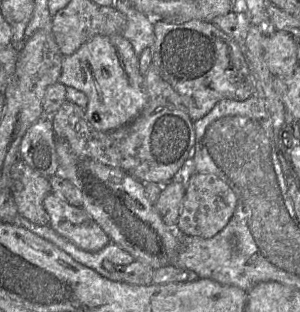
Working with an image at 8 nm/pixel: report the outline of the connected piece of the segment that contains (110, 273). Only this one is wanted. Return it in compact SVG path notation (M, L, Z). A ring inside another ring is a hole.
M17 216L16 223L34 234L52 242L69 254L78 263L93 269L101 276L116 282L123 281L125 268L135 259L114 242L109 242L98 252L88 252L56 233L49 224L38 225L23 216Z

